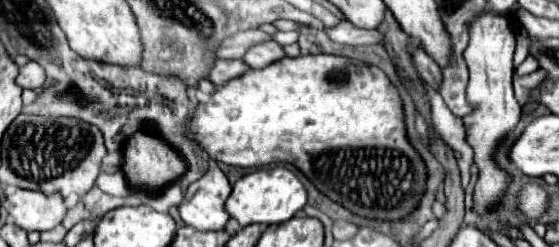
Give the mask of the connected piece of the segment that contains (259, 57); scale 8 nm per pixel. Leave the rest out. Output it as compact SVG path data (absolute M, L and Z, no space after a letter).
M270 40L270 42L260 42L256 46L250 46L248 52L242 56L242 62L246 62L250 68L264 68L280 58L284 58L282 46Z

